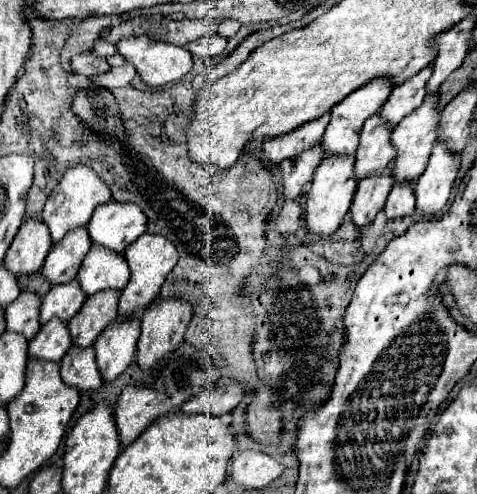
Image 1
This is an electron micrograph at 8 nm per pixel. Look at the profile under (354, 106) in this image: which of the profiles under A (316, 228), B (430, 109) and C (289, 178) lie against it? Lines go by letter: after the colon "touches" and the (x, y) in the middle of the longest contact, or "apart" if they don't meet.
A: touches (339, 154)
B: apart
C: touches (323, 149)

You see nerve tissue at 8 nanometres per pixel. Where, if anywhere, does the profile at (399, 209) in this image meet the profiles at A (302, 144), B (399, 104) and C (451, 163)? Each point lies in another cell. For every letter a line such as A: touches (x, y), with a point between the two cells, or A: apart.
A: apart
B: apart
C: touches (415, 196)

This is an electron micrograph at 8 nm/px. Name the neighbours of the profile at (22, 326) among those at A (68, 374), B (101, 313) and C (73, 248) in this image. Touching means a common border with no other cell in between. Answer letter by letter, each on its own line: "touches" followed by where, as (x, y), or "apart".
A: apart
B: apart
C: apart

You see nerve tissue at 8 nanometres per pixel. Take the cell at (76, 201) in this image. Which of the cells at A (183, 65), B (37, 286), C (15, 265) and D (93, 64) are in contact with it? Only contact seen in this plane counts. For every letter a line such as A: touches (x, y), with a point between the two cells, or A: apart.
A: apart
B: apart
C: touches (47, 228)
D: apart

